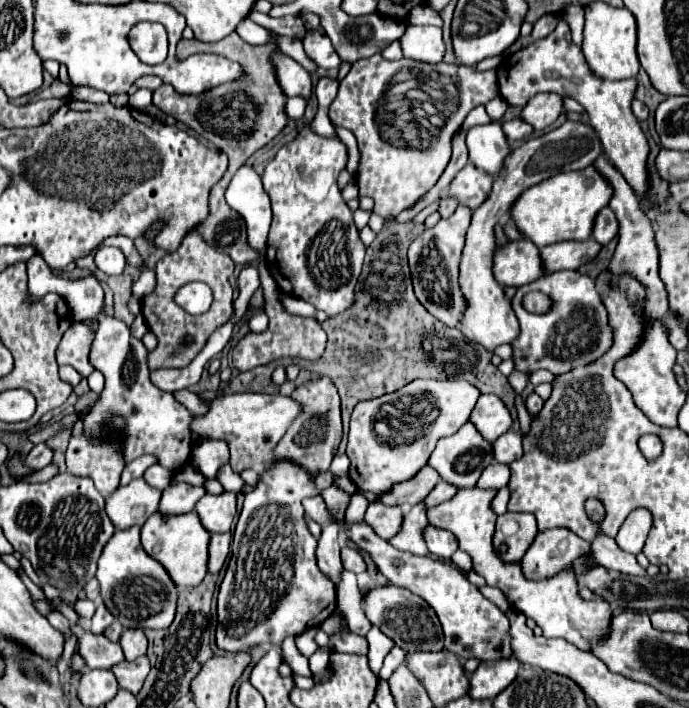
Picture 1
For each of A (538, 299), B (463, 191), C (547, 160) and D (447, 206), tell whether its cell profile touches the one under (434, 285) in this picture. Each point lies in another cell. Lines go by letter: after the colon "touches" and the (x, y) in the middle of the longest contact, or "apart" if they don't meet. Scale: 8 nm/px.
A: apart
B: touches (466, 206)
C: touches (458, 270)
D: touches (451, 215)

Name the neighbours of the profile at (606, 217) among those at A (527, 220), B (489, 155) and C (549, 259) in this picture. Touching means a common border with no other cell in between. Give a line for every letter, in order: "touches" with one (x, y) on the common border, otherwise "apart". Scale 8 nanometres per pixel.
A: touches (595, 219)
B: apart
C: touches (597, 241)

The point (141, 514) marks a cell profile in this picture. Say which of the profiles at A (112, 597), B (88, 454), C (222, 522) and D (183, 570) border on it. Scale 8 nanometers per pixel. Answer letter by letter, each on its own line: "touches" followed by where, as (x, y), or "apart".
A: touches (128, 528)
B: touches (113, 491)
C: apart
D: touches (149, 517)

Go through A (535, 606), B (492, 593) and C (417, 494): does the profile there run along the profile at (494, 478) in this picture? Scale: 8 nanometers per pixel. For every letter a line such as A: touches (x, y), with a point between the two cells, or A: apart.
A: touches (486, 488)
B: apart
C: apart

